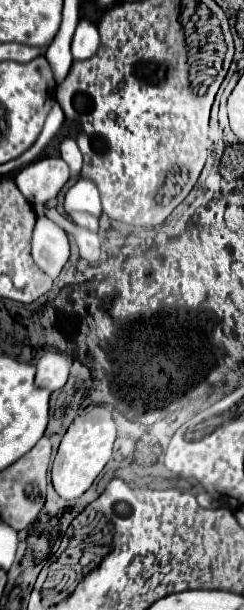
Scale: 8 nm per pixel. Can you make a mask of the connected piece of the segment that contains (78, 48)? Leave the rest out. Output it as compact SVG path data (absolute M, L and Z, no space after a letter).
M82 20L72 38L72 58L88 60L98 52L98 48L100 48L100 34L97 26L88 20Z

